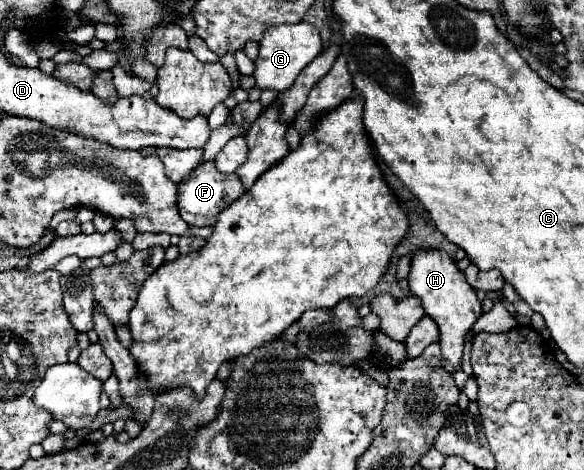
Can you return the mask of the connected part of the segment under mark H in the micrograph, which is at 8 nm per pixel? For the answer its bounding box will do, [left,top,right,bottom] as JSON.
[407,248,481,372]

